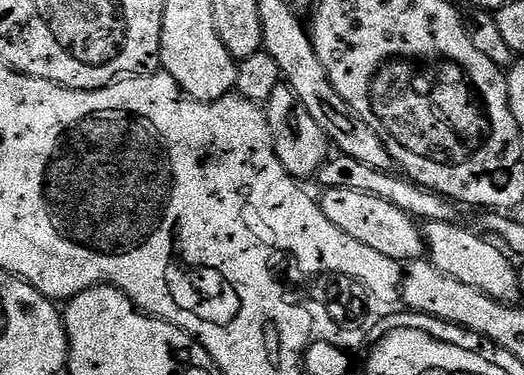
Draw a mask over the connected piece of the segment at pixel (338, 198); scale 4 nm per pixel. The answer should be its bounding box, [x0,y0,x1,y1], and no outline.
[318,189,426,260]

